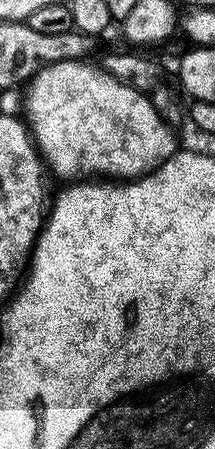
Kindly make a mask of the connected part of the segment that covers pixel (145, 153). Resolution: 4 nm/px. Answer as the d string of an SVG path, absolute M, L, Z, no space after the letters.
M67 60L66 62L58 62L57 64L45 64L40 71L32 77L30 87L32 89L28 92L28 116L30 121L30 131L36 141L36 145L43 159L46 161L47 167L52 168L60 176L72 176L68 178L88 178L91 172L98 172L99 177L102 178L139 178L149 172L152 172L161 164L166 163L171 156L175 156L178 151L176 145L176 136L173 125L168 124L167 121L161 118L158 110L153 106L151 99L145 93L139 92L136 88L131 88L128 84L123 84L118 78L111 76L109 72L105 72L103 67L96 68L92 62L85 62L84 60Z

